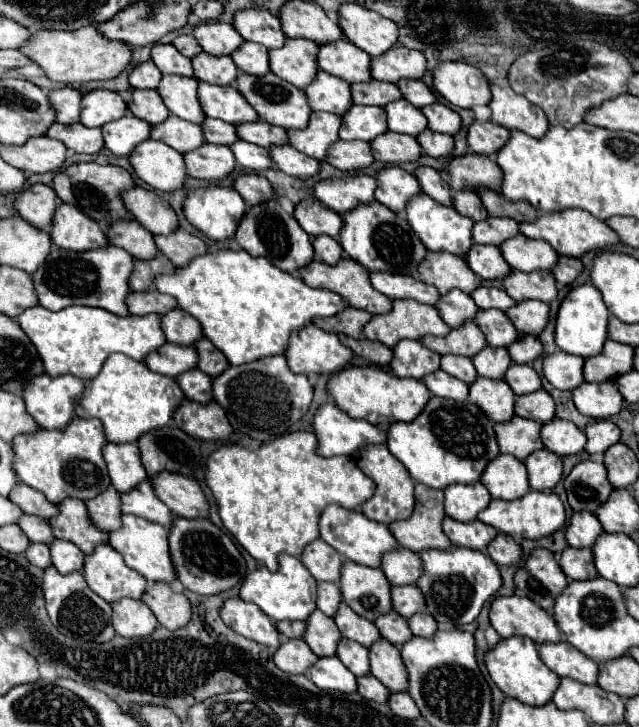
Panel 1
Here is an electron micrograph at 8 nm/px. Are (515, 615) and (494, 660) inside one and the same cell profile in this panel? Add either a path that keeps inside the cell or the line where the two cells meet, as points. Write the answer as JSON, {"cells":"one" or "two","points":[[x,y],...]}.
{"cells":"two","points":[[501,638],[507,639],[508,637],[519,635],[529,637],[537,644]]}

